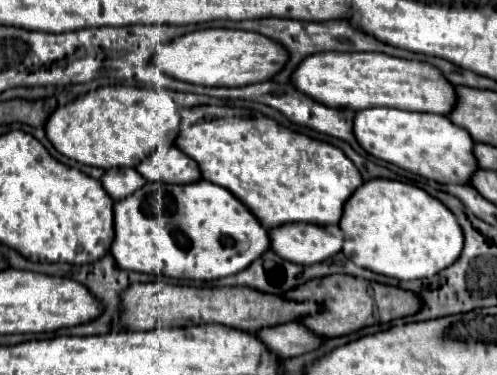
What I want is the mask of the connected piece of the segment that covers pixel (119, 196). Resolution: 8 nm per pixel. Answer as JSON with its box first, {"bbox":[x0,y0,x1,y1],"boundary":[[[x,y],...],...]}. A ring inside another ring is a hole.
{"bbox":[100,168,144,200],"boundary":[[[112,168],[106,170],[104,178],[100,180],[104,190],[112,196],[112,200],[124,200],[126,196],[134,194],[144,186],[144,176],[140,176],[134,168]]]}

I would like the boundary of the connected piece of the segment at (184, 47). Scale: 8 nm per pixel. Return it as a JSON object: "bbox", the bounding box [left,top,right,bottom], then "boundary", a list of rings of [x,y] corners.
{"bbox":[150,28,288,86],"boundary":[[[206,28],[160,44],[160,48],[152,54],[150,64],[158,66],[166,76],[190,84],[246,86],[252,82],[270,80],[278,70],[282,70],[286,60],[288,54],[284,48],[262,34],[230,28]]]}

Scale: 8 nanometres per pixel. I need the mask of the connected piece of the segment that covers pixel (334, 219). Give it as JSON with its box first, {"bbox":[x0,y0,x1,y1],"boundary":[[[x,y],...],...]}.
{"bbox":[176,108,364,230],"boundary":[[[184,108],[176,146],[198,162],[204,180],[228,188],[268,230],[292,222],[338,224],[346,200],[364,184],[340,148],[298,134],[254,110]]]}

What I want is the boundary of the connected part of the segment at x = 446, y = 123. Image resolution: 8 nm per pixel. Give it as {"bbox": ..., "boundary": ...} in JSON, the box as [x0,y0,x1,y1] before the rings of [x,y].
{"bbox":[354,108,478,184],"boundary":[[[366,108],[354,116],[354,136],[368,154],[442,184],[468,184],[472,172],[478,168],[472,154],[474,140],[464,132],[464,128],[456,128],[456,124],[442,114],[408,112],[398,108]]]}

